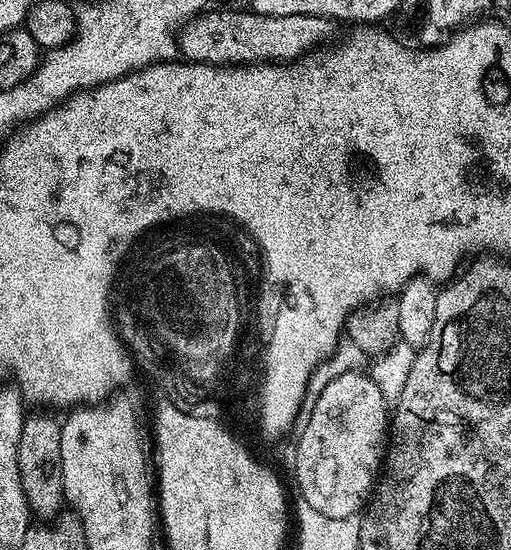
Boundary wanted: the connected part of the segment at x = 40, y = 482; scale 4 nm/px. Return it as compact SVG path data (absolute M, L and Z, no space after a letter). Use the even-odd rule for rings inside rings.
M36 412L33 418L25 417L20 423L18 472L29 511L40 517L37 519L52 520L61 513L66 502L62 484L62 432L60 422L44 414L47 413Z

